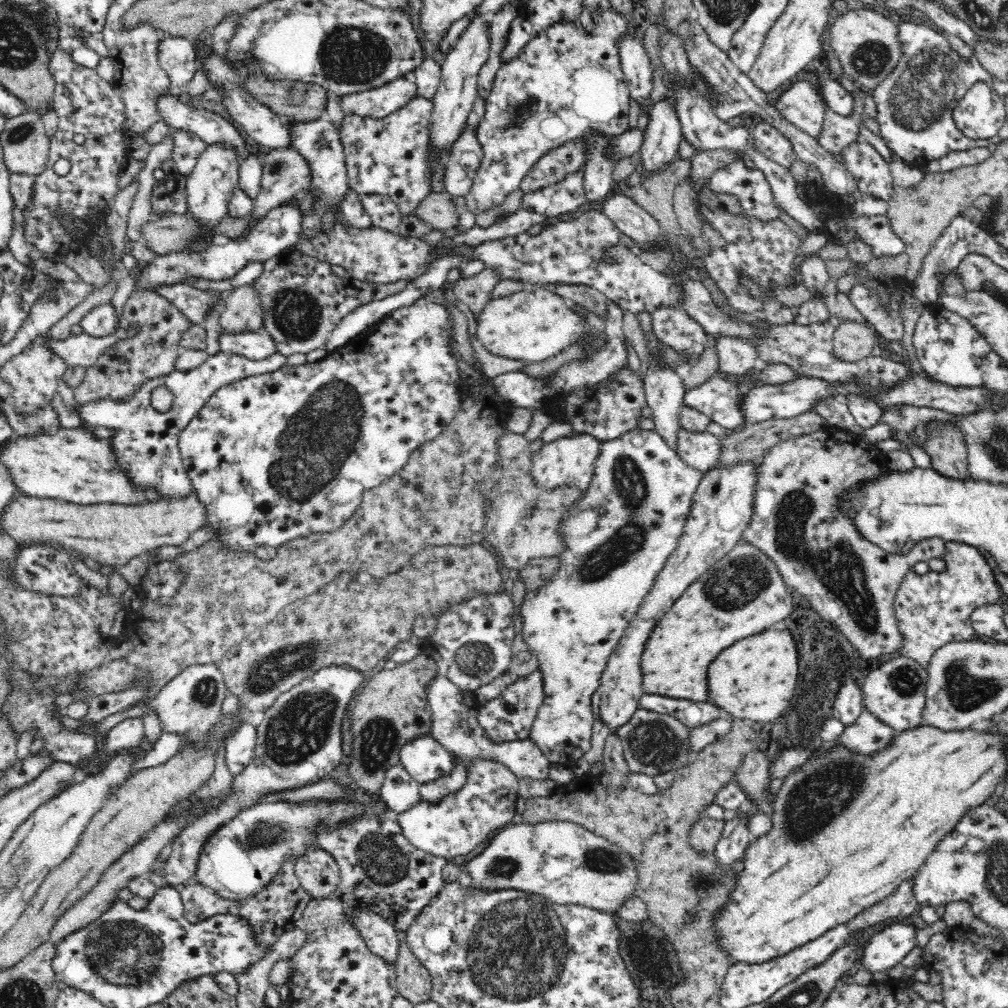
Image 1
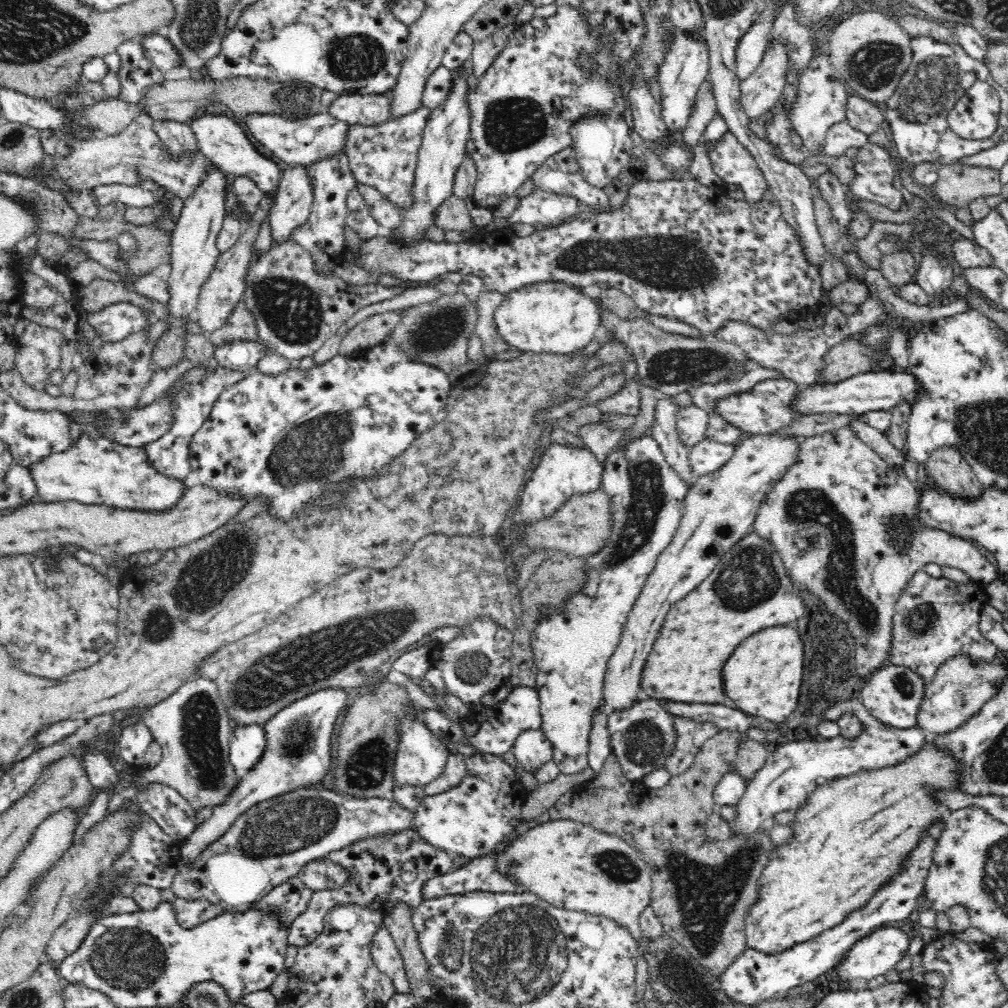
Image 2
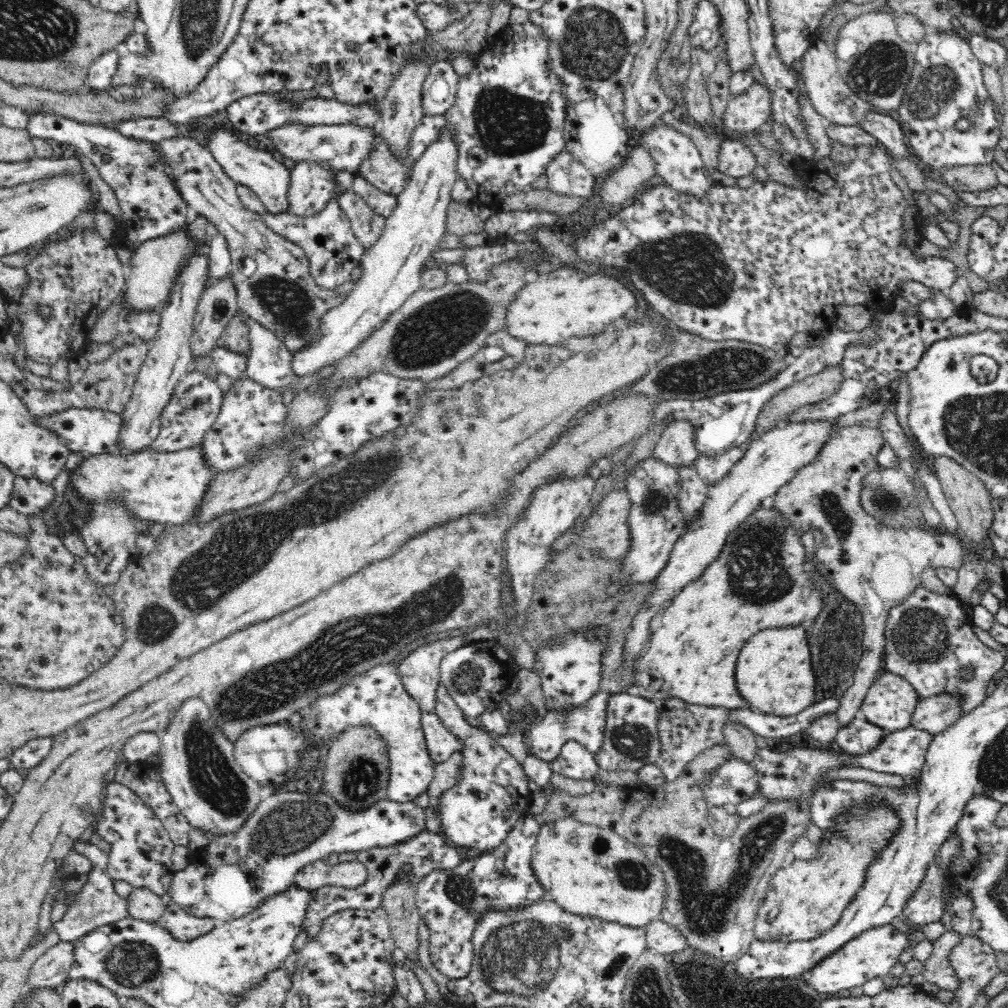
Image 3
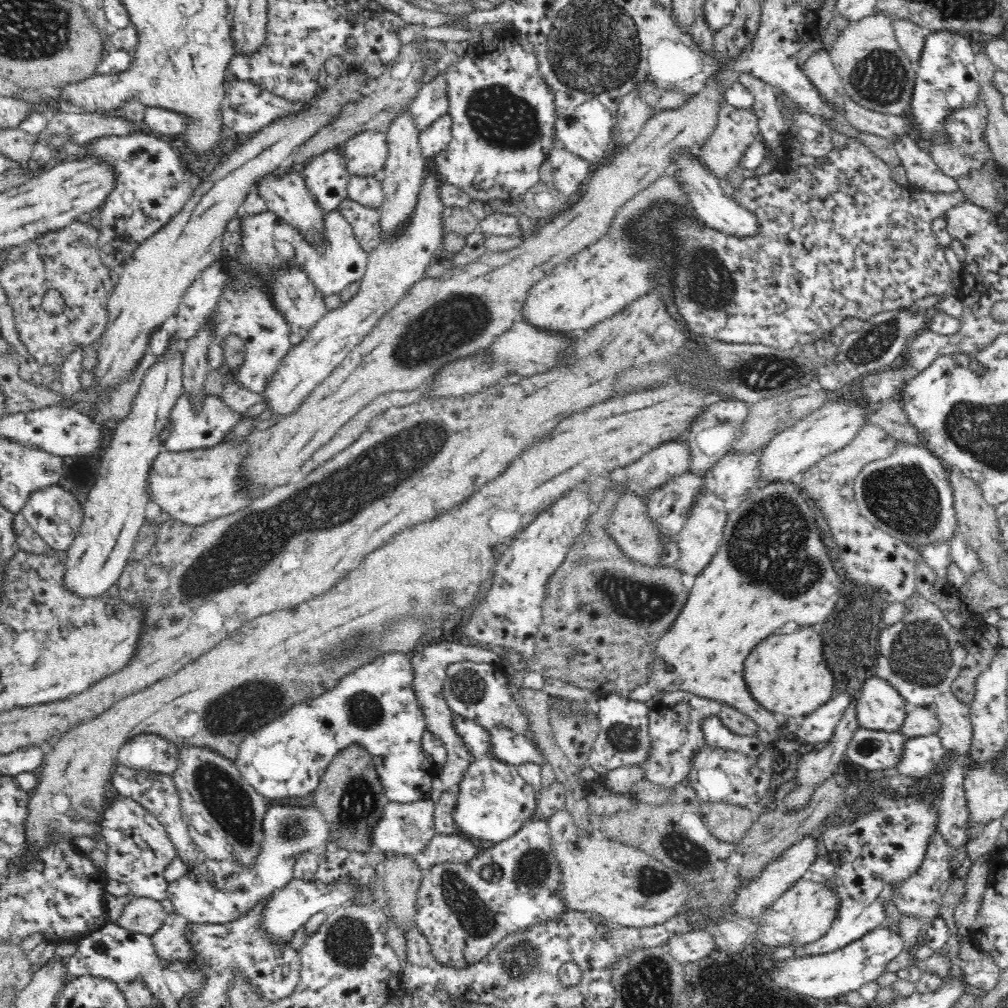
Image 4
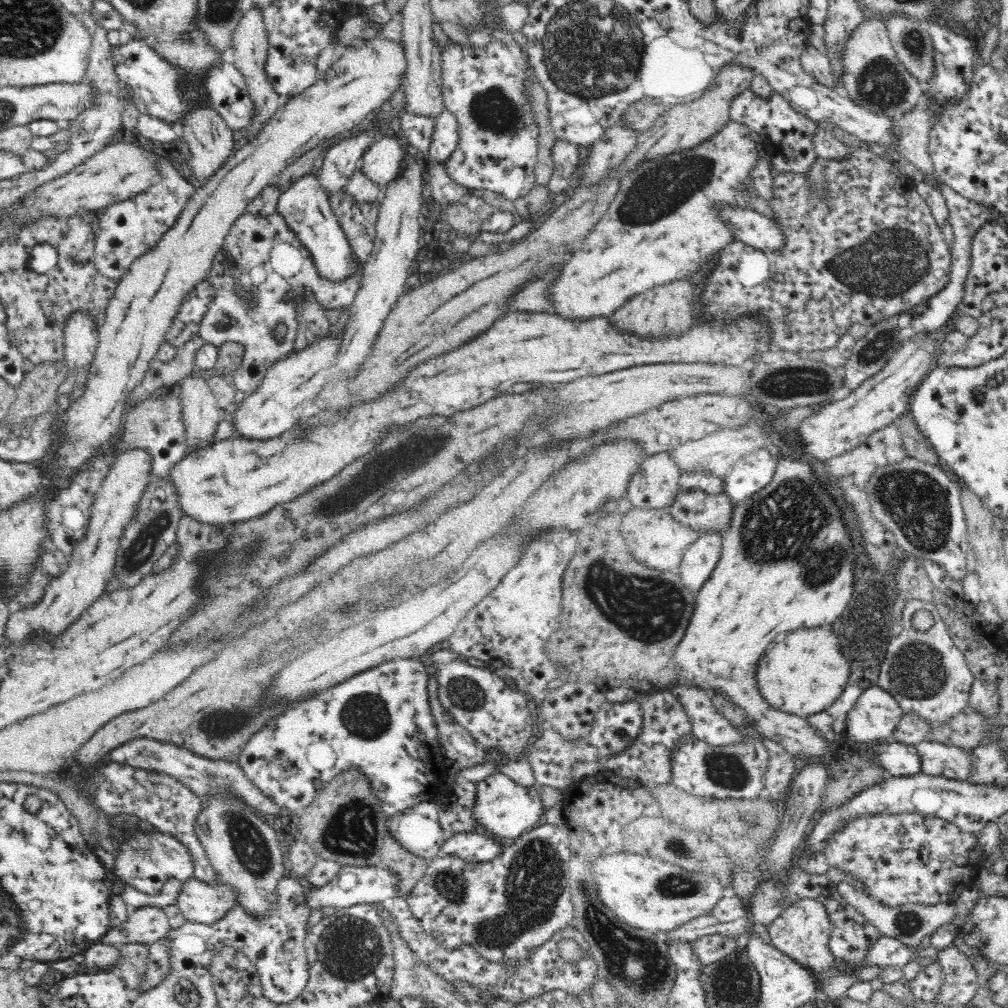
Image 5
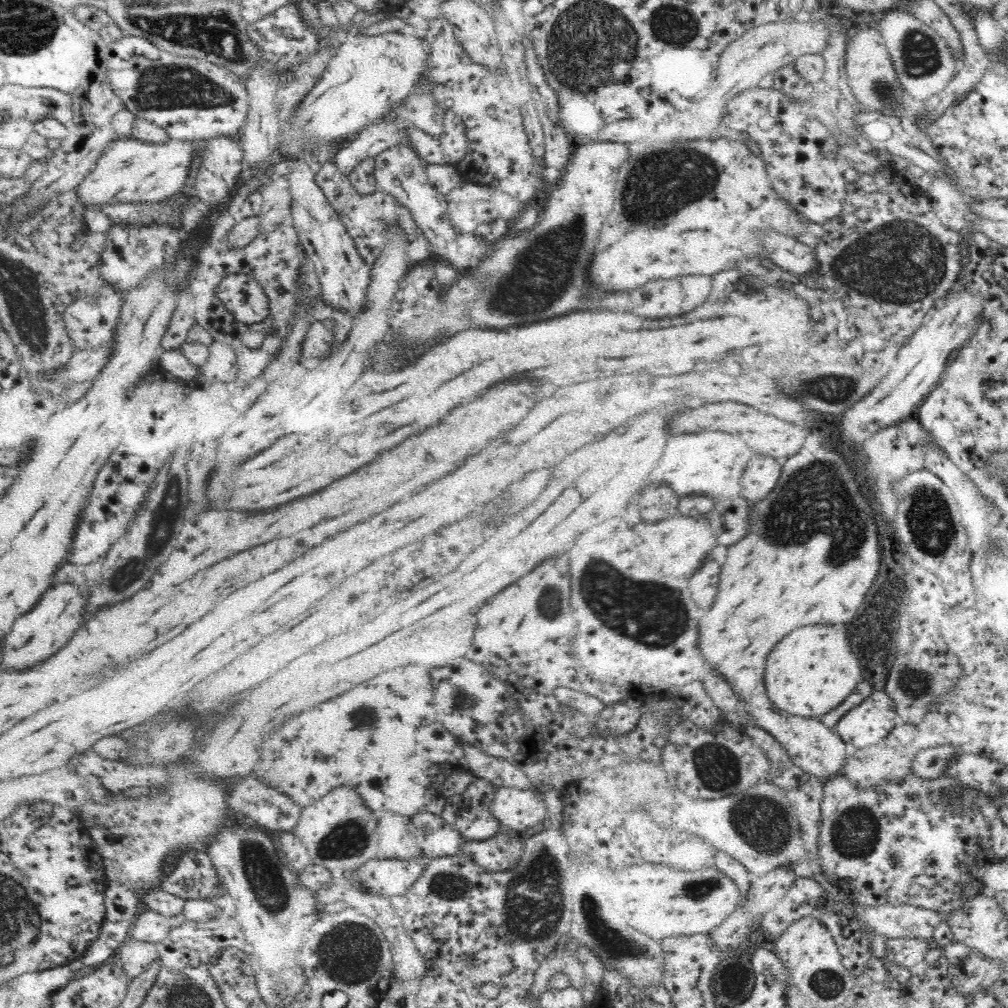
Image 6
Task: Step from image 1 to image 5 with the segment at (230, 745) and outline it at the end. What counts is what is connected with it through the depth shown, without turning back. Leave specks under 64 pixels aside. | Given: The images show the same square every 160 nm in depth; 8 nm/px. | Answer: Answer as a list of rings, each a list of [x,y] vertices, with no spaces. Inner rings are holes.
[[[405,658],[383,662],[376,666],[376,668],[366,670],[366,672],[362,672],[362,674],[358,674],[358,676],[354,676],[354,678],[342,682],[342,684],[337,684],[333,686],[332,690],[326,690],[326,692],[318,694],[316,698],[312,698],[308,702],[300,702],[300,704],[292,706],[292,708],[286,708],[280,716],[269,719],[258,732],[255,732],[250,737],[250,740],[248,740],[246,746],[244,746],[239,754],[238,763],[256,788],[259,788],[264,795],[274,800],[274,803],[277,803],[278,806],[284,807],[290,812],[299,813],[300,810],[308,807],[325,784],[332,781],[338,774],[349,771],[350,769],[358,769],[366,777],[366,780],[370,783],[370,787],[372,787],[372,791],[374,791],[374,795],[382,802],[382,811],[386,814],[388,820],[396,816],[396,814],[402,814],[404,810],[422,804],[422,802],[438,801],[445,788],[444,783],[446,782],[448,776],[447,770],[450,766],[442,751],[438,729],[434,715],[432,714],[428,681],[429,672],[423,659]]]

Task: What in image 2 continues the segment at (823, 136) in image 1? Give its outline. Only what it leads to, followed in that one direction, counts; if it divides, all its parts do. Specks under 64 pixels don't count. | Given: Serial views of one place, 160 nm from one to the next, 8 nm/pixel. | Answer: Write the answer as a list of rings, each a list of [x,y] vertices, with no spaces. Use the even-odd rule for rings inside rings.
[[[840,122],[828,129],[824,137],[824,154],[828,156],[840,156],[847,150],[857,151],[868,143],[868,135],[849,126],[849,123]]]

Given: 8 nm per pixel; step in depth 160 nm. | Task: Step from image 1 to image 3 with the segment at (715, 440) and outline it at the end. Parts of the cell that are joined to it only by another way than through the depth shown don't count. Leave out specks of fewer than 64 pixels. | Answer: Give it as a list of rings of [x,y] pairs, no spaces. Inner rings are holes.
[[[732,447],[722,455],[716,457],[699,456],[694,462],[694,468],[698,471],[700,478],[707,485],[722,480],[744,457],[744,447]]]

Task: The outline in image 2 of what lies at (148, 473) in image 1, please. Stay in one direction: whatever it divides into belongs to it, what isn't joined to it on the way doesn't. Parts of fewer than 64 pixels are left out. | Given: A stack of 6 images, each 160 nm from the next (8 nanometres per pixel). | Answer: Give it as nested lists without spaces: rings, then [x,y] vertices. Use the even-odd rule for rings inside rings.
[[[219,366],[214,371],[208,370],[208,376],[206,376],[204,384],[192,386],[192,388],[186,388],[186,390],[178,392],[175,399],[175,409],[173,410],[174,422],[172,428],[164,437],[151,442],[150,445],[146,445],[146,448],[143,448],[146,455],[148,455],[148,459],[150,459],[150,465],[154,466],[156,470],[162,471],[162,474],[166,476],[184,480],[191,470],[189,444],[192,437],[201,429],[204,421],[209,417],[213,404],[218,400],[220,394],[226,388],[233,386],[236,382],[239,382],[252,372],[255,372],[255,368],[246,372],[240,372]]]

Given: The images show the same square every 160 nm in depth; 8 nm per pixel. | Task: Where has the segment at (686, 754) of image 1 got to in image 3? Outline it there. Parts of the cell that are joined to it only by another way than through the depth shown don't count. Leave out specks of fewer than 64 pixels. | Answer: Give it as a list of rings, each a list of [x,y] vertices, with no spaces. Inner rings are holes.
[[[614,693],[608,696],[606,706],[606,730],[601,749],[594,754],[594,760],[601,771],[640,770],[646,764],[655,764],[660,756],[660,741],[656,722],[658,709],[654,701],[629,693]]]

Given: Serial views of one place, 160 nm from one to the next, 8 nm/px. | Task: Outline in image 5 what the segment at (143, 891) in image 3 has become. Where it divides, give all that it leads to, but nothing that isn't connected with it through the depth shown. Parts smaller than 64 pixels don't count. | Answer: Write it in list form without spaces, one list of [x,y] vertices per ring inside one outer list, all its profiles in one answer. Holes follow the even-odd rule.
[[[140,907],[131,909],[124,924],[121,924],[119,929],[109,929],[99,943],[114,946],[124,946],[129,943],[150,946],[167,938],[171,930],[168,917],[162,909]]]

